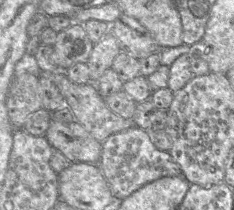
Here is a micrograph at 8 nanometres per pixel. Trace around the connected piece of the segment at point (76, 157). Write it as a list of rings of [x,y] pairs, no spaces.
[[[53,120],[45,135],[50,145],[65,155],[71,163],[99,164],[102,143],[97,141],[78,122],[62,123]]]

